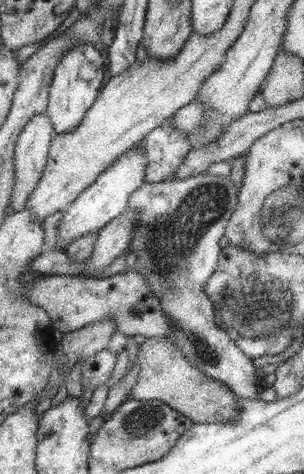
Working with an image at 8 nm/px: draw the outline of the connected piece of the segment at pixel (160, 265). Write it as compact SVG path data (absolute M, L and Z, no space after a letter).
M204 172L187 176L184 179L170 179L156 183L143 181L139 185L139 189L135 189L135 193L131 193L131 197L127 199L126 210L131 210L131 212L139 210L139 215L133 223L135 229L133 229L127 252L133 252L137 256L133 264L133 271L143 276L151 294L155 298L159 298L161 312L165 314L171 328L175 330L171 331L168 336L181 355L201 373L227 386L228 390L231 390L231 393L237 398L250 400L259 397L257 391L260 390L257 388L257 381L260 374L253 366L252 359L245 356L235 346L227 332L219 329L216 321L213 320L215 307L203 291L207 278L215 270L220 252L219 238L224 235L225 225L237 205L237 193L238 189L233 186L229 176L217 176Z

